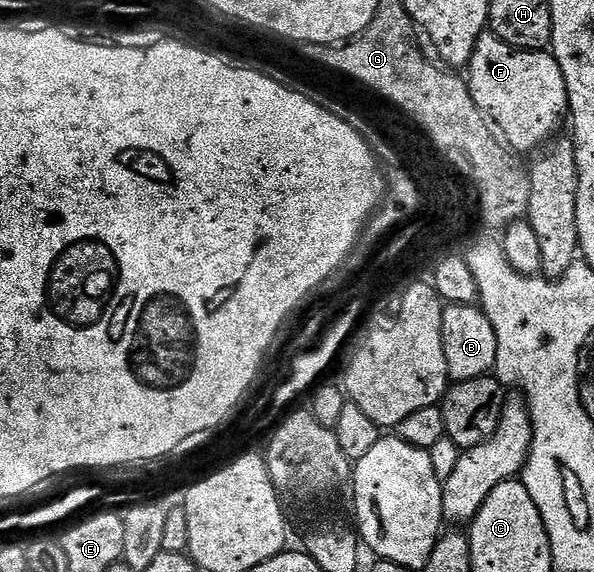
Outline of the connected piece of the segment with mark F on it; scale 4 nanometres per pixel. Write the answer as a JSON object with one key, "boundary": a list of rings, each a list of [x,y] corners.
{"boundary":[[[491,32],[478,40],[466,67],[466,81],[474,104],[490,115],[503,141],[516,152],[543,146],[568,110],[566,80],[555,56],[548,50],[519,50]]]}

